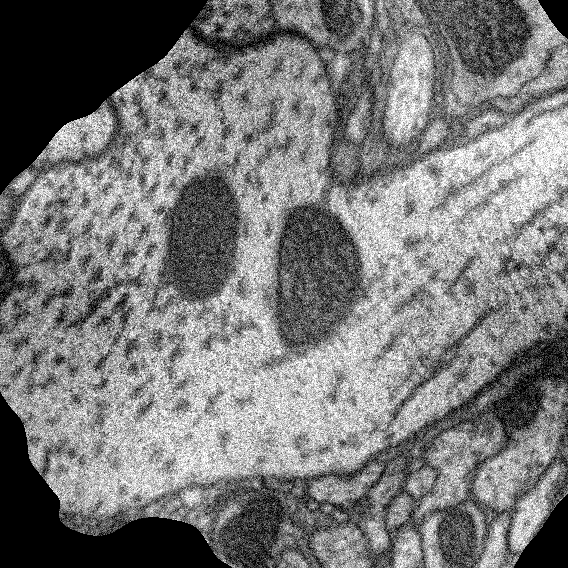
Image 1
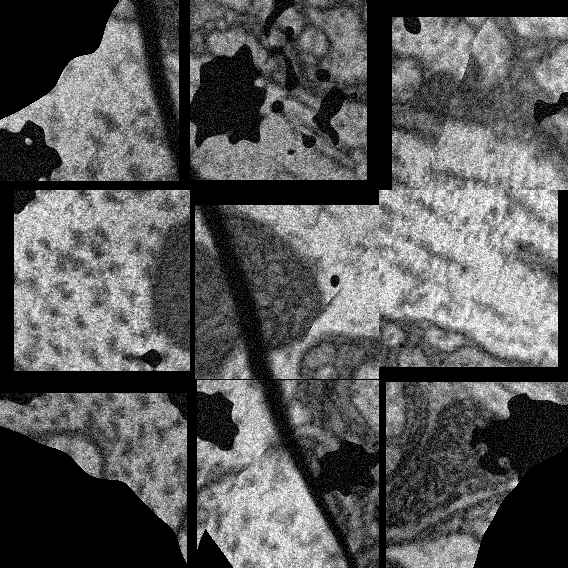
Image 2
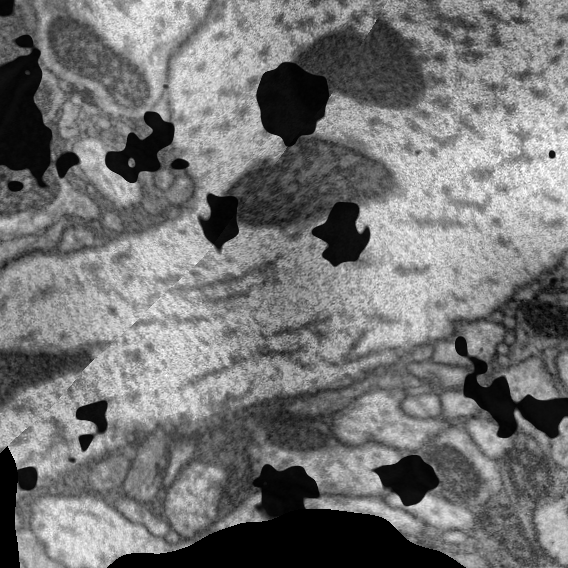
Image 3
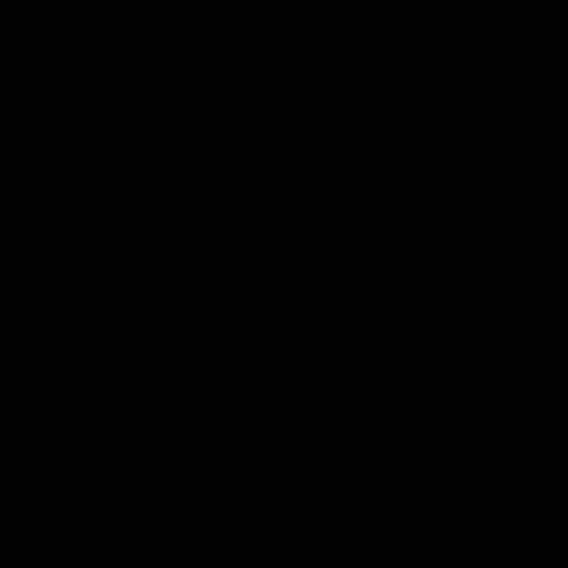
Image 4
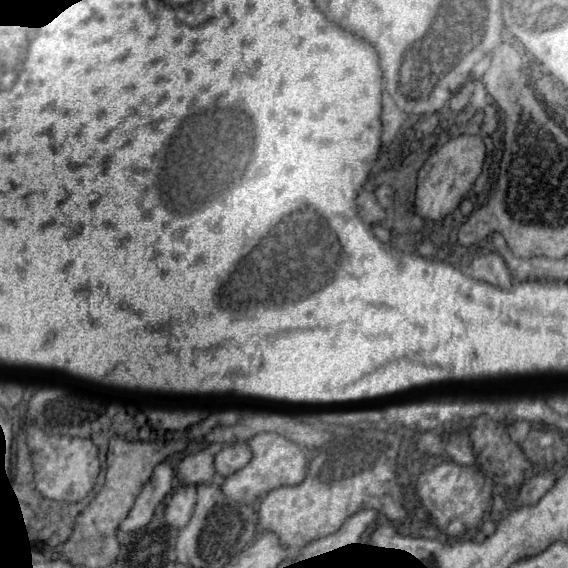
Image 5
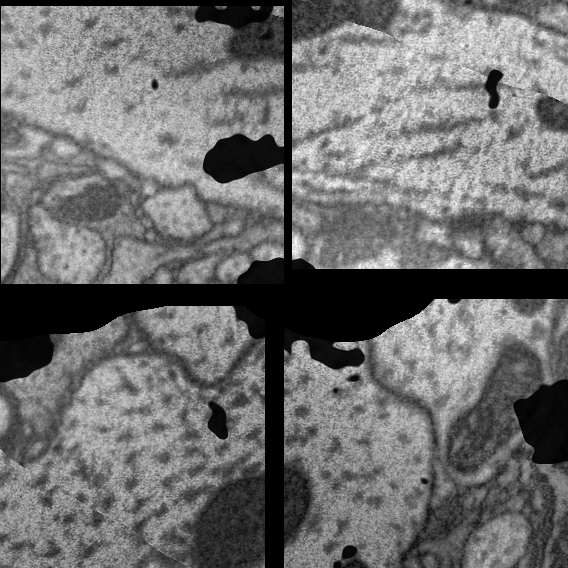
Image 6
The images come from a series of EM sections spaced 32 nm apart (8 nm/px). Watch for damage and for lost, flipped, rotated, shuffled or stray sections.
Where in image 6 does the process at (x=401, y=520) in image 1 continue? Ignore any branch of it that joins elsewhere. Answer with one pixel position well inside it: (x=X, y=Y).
(x=199, y=274)

